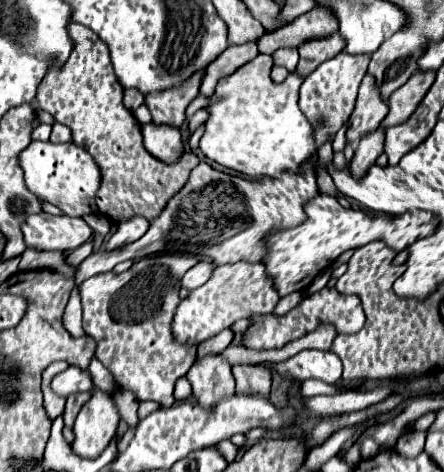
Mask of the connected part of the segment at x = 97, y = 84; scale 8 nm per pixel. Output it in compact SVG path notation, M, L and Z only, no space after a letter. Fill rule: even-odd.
M75 22L67 26L67 32L73 40L71 56L63 66L49 66L37 88L37 106L47 110L57 122L69 126L73 142L81 148L85 146L97 162L101 170L101 188L95 196L99 212L111 222L125 222L133 216L143 216L151 222L169 198L181 190L199 158L193 152L185 152L177 162L165 164L151 156L141 142L141 124L123 106L123 86L113 72L107 44L89 28ZM143 192L149 192L153 200L145 200Z

